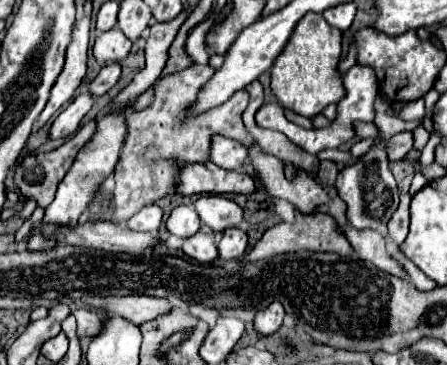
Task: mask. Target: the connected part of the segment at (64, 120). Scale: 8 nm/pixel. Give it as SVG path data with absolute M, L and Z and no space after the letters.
M83 91L79 93L59 115L57 119L51 123L49 131L47 131L47 139L49 141L55 141L55 139L63 139L63 137L69 137L73 135L77 129L79 129L79 123L81 119L85 117L85 113L91 109L93 105L93 97Z

